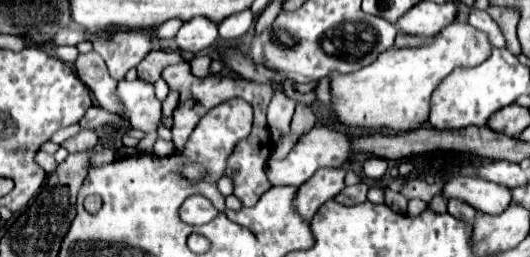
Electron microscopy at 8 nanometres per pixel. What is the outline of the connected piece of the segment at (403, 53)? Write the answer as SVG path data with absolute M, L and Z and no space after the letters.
M452 22L430 44L420 48L390 48L372 64L352 72L332 72L330 110L336 120L350 128L383 129L386 134L408 132L428 122L430 98L454 68L472 68L490 56L490 42L480 30Z

